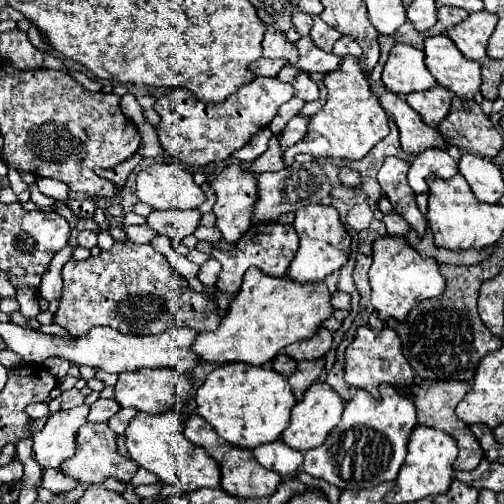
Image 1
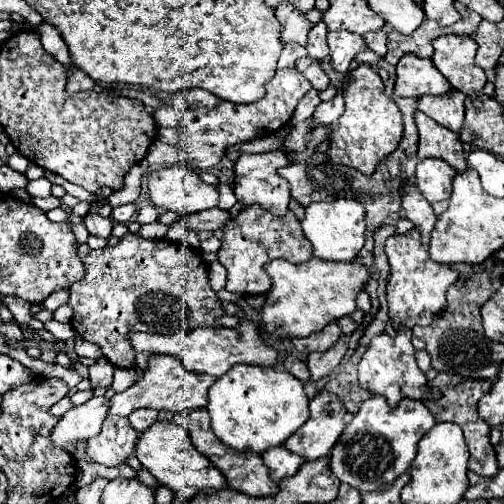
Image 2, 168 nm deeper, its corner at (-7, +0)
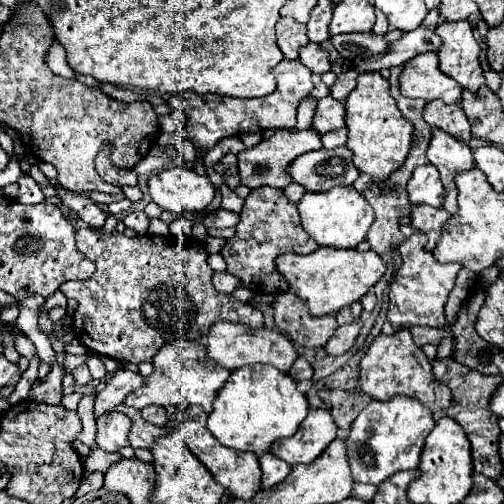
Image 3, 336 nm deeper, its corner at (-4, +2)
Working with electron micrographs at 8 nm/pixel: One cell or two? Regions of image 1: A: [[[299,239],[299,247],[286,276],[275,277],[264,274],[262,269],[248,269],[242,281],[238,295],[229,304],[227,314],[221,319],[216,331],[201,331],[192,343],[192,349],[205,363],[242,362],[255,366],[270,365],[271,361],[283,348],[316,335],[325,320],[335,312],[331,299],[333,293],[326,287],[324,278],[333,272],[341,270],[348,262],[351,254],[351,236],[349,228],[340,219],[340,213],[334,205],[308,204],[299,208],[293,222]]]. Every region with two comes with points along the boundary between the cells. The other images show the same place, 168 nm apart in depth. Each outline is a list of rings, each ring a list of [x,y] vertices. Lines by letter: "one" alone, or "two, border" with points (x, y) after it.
A: two, border (286, 275), (300, 283), (323, 280)

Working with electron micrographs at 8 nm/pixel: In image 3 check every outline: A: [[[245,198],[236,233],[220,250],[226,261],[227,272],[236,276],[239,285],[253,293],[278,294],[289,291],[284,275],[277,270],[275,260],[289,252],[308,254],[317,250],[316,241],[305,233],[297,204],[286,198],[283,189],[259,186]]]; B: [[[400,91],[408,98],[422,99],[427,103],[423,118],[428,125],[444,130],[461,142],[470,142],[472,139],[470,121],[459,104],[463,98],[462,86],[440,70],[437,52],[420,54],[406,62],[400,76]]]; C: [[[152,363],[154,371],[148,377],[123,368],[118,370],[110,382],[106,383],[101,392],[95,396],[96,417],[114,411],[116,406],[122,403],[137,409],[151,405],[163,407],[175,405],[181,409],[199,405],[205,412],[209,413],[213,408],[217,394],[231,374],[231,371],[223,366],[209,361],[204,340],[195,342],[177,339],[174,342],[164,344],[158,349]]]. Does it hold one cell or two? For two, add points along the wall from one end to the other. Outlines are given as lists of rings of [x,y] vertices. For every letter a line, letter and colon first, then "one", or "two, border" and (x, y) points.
A: one
B: two, border (427, 103), (431, 99), (458, 103)
C: two, border (146, 377), (144, 384), (134, 390), (123, 403)

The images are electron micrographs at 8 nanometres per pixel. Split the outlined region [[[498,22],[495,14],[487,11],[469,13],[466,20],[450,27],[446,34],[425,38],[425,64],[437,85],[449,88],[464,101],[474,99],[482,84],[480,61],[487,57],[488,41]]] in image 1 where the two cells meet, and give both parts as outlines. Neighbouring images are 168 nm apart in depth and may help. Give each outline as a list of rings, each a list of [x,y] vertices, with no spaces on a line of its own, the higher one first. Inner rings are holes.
[[[487,11],[469,13],[468,18],[450,27],[449,36],[465,59],[479,63],[487,57],[487,46],[499,19]]]
[[[445,34],[425,38],[425,64],[436,83],[464,101],[480,91],[481,63],[465,59],[454,41]]]

